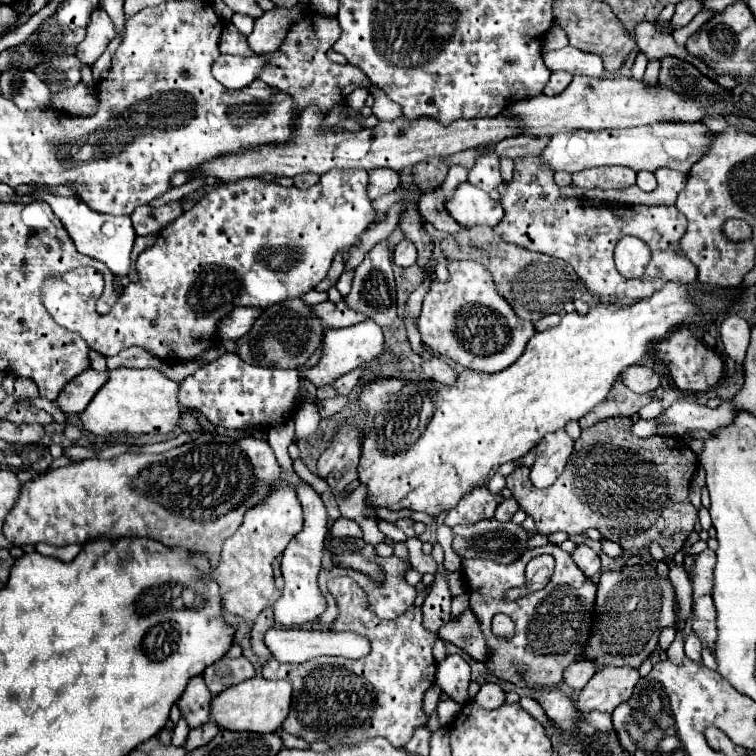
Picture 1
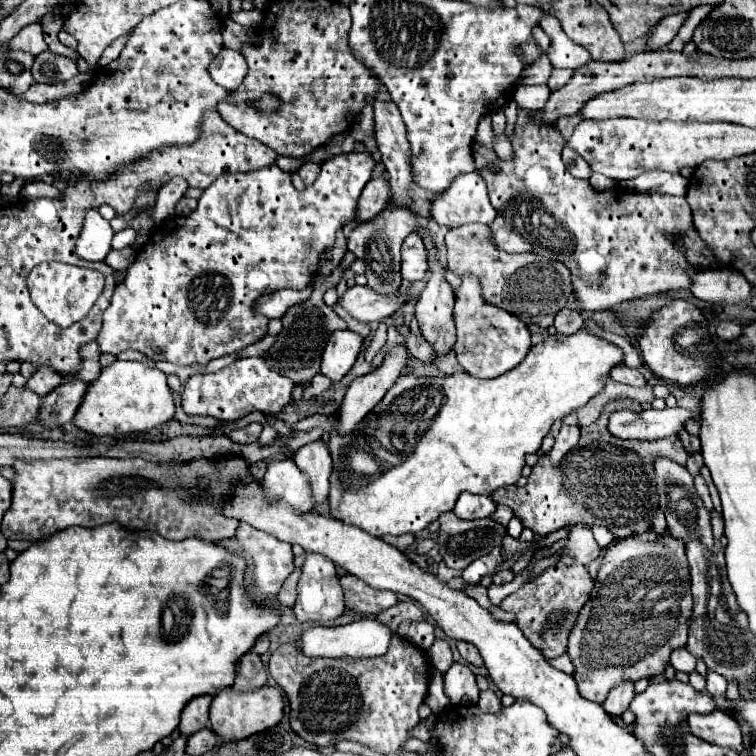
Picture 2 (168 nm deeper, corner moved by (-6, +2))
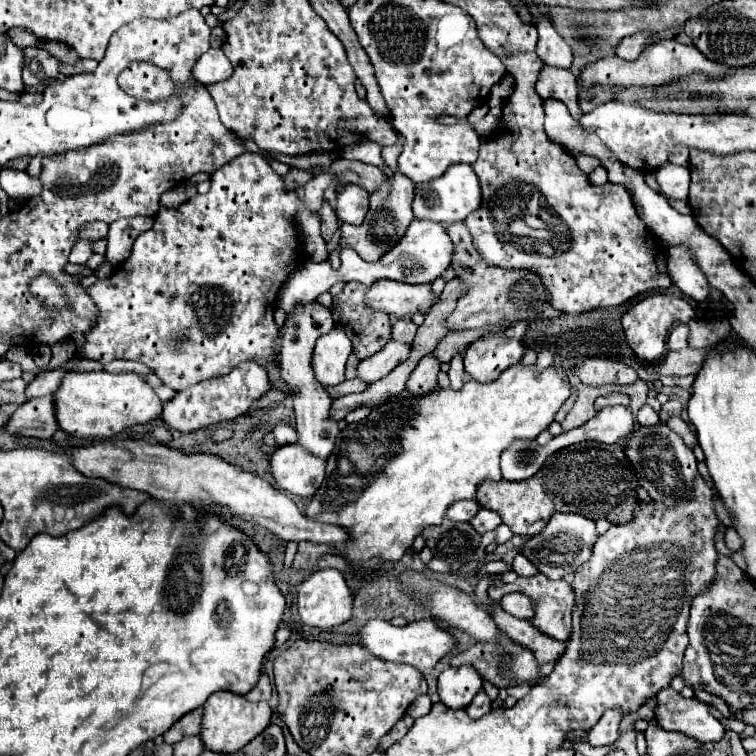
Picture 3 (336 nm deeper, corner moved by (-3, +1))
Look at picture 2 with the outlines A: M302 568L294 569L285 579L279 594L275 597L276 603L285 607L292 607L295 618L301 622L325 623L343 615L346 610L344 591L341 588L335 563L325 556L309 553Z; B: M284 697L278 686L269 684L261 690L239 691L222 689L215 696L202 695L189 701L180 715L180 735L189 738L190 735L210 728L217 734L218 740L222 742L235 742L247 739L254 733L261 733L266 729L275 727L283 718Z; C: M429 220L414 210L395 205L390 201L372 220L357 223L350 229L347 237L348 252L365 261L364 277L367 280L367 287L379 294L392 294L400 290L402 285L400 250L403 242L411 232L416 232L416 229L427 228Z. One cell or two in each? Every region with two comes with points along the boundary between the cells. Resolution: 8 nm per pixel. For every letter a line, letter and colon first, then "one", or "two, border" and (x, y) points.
A: two, border (302, 568), (295, 587), (296, 596), (292, 606)
B: two, border (213, 696), (208, 710), (209, 726)
C: one

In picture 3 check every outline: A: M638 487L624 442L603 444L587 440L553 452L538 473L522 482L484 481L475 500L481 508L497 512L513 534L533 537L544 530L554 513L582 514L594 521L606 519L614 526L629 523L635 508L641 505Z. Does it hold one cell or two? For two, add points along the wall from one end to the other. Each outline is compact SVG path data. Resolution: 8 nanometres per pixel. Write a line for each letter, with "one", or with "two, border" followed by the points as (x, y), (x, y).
A: one

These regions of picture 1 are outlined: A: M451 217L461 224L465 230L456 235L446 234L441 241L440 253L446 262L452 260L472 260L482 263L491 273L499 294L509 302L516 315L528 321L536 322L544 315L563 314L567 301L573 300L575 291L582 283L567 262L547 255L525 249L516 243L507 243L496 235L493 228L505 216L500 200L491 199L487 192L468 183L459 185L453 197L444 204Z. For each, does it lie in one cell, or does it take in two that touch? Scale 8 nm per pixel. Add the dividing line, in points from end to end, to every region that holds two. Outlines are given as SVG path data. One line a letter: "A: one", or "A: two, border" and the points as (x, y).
A: two, border (492, 228), (478, 226), (465, 229)

